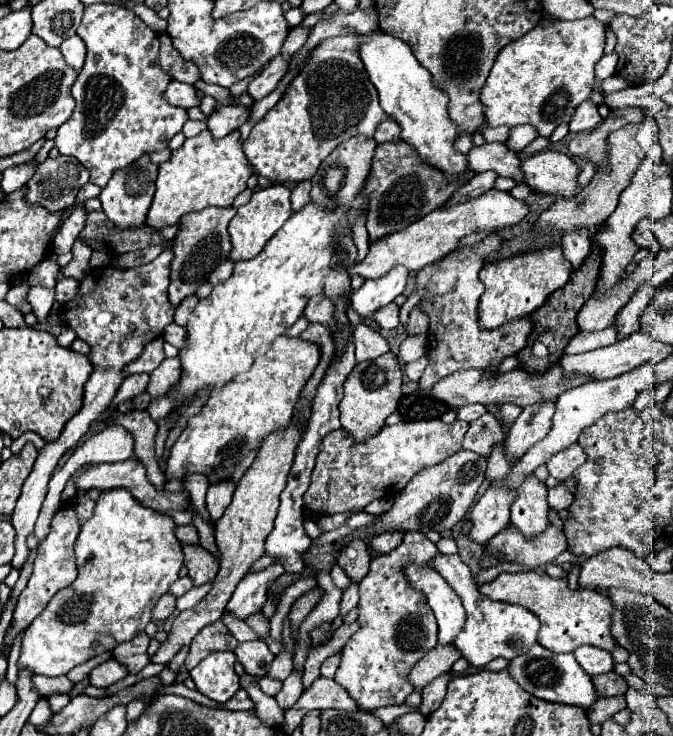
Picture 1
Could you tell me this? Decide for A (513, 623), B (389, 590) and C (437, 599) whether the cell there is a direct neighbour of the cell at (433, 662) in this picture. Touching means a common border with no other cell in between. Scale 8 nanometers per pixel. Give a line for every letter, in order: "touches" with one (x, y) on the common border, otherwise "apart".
A: touches (458, 649)
B: touches (415, 663)
C: touches (445, 644)

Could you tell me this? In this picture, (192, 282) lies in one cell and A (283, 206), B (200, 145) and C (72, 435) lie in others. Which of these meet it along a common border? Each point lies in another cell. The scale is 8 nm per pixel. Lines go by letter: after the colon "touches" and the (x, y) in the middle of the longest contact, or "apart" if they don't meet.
A: touches (230, 234)
B: touches (202, 209)
C: touches (169, 278)

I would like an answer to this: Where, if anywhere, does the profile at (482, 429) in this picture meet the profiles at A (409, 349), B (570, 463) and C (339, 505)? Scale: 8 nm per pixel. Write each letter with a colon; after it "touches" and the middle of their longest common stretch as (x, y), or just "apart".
A: apart
B: apart
C: touches (464, 435)

